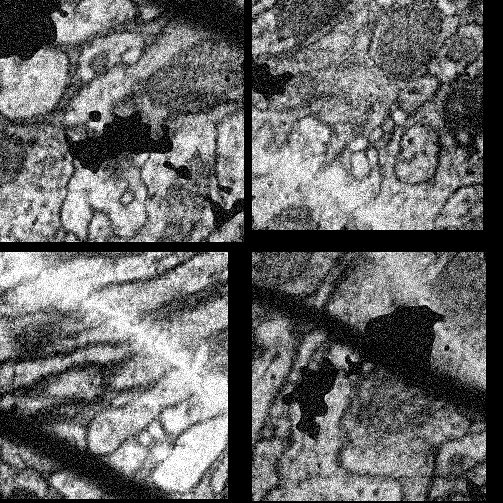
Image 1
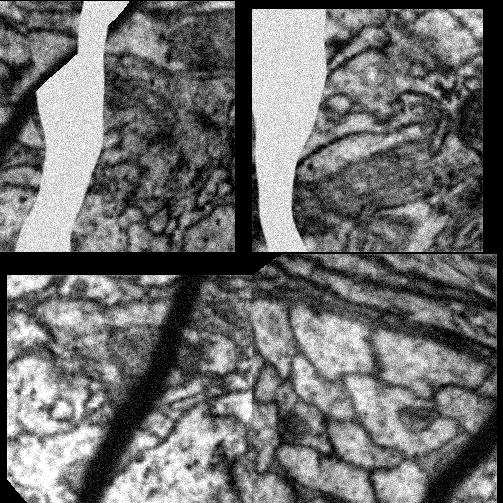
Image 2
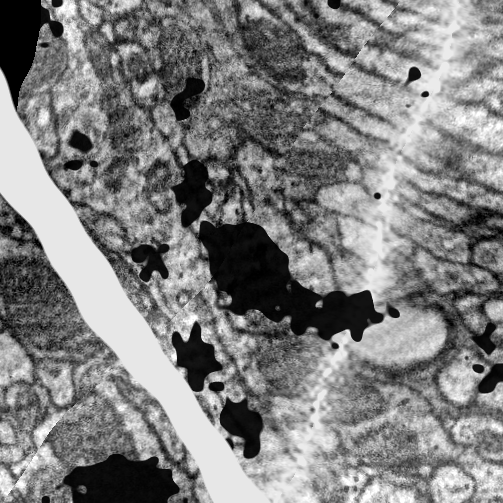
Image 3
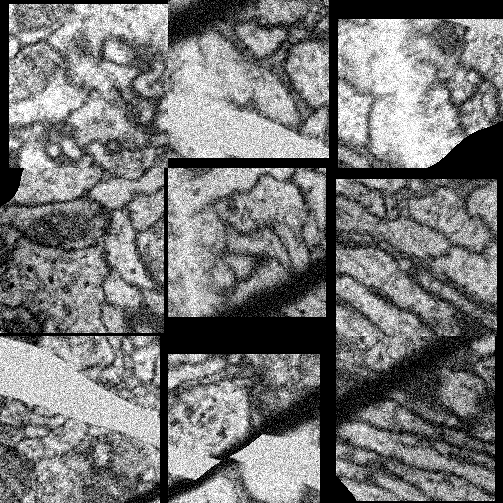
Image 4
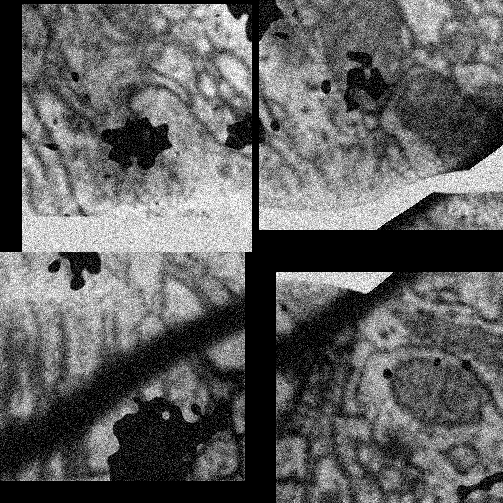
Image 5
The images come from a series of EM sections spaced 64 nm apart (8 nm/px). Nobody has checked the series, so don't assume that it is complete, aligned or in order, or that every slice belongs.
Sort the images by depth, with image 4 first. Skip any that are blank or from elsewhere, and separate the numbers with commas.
4, 2, 1, 3, 5

